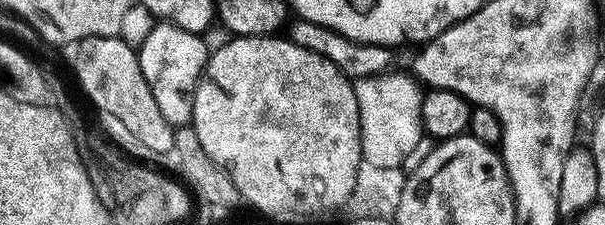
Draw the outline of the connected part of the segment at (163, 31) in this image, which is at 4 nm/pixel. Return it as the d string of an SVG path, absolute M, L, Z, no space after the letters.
M168 22L154 25L145 41L139 44L137 57L143 66L143 78L147 78L147 86L151 86L151 94L155 94L155 103L159 105L163 118L167 118L171 125L185 126L192 121L197 83L205 71L211 48L196 32L188 32Z

